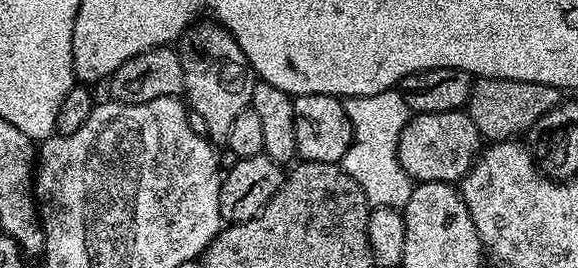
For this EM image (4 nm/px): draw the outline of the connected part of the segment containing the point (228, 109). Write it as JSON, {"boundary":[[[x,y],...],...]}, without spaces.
{"boundary":[[[218,22],[203,23],[192,24],[177,41],[181,70],[185,74],[183,90],[190,111],[201,114],[205,121],[207,139],[223,146],[229,138],[229,126],[233,126],[237,114],[251,107],[257,77],[249,58],[245,58],[241,46],[237,46],[226,28]]]}

